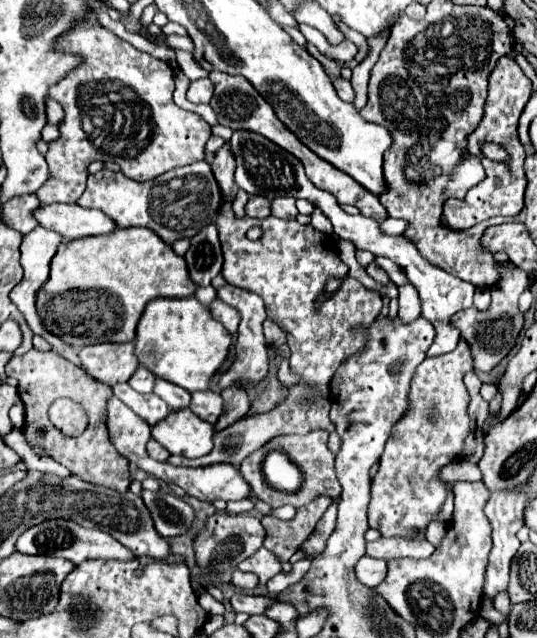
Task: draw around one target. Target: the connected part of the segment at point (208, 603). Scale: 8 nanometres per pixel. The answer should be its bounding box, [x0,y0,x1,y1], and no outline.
[198,591,225,615]

